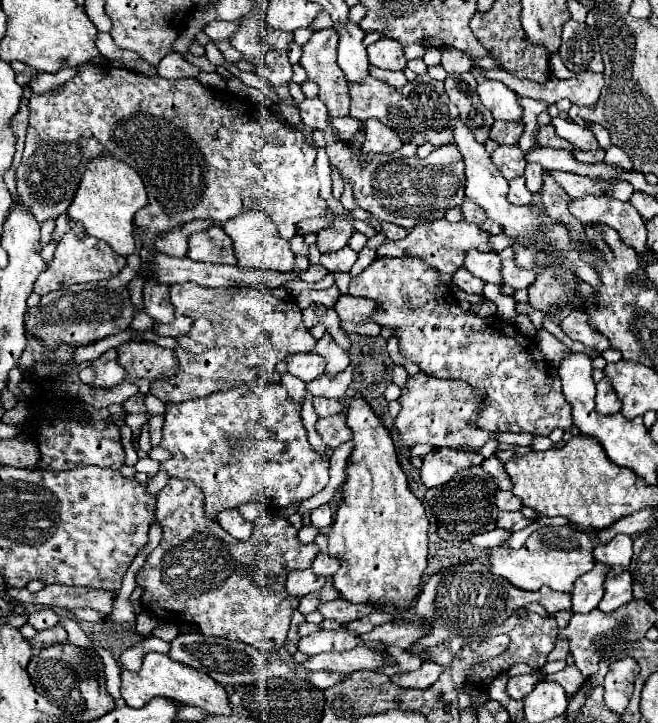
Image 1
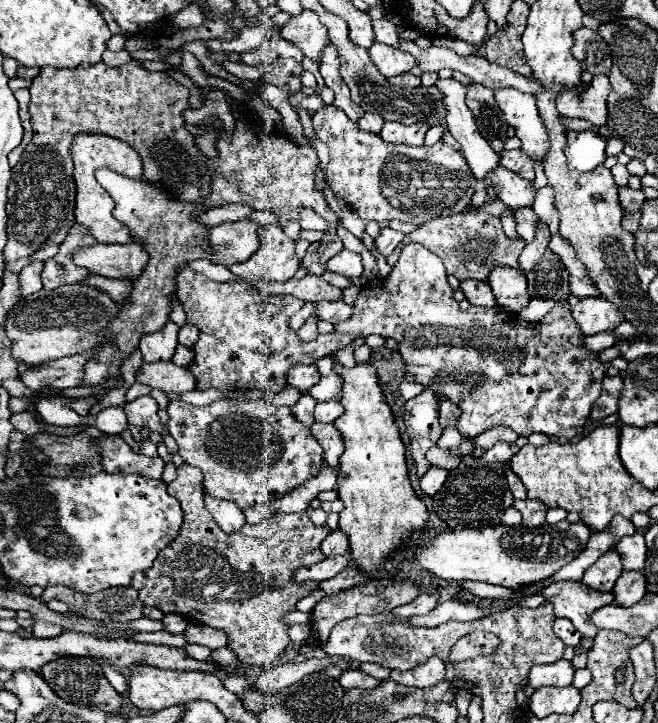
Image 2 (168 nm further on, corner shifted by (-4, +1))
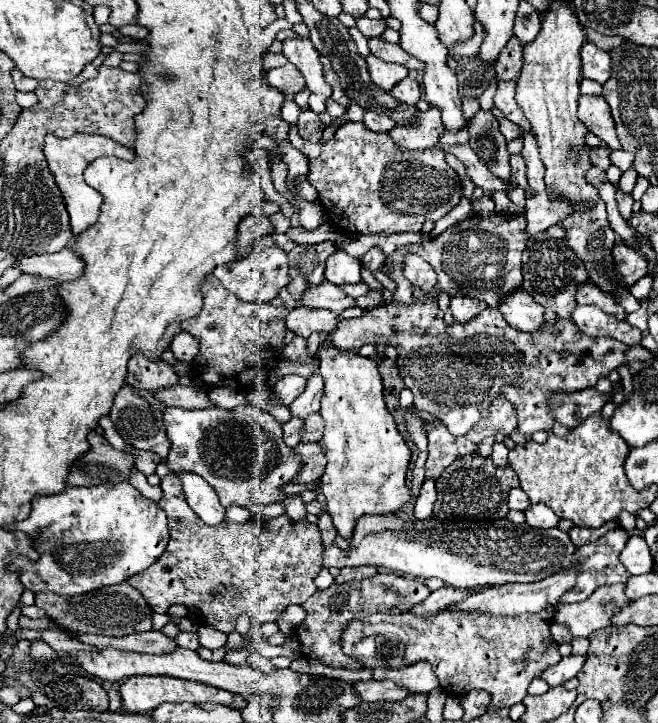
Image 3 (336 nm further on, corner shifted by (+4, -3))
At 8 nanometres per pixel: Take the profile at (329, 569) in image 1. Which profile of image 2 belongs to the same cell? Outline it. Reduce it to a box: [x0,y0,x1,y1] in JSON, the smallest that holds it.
[322,531,348,557]

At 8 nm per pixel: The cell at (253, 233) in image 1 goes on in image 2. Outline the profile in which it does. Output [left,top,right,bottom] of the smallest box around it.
[228,227,300,283]

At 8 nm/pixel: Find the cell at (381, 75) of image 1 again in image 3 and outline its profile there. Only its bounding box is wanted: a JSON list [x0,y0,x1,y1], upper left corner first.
[390,77,422,107]

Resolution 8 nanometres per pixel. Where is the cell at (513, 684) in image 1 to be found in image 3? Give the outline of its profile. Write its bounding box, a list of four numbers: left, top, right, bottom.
[540,655,586,687]

